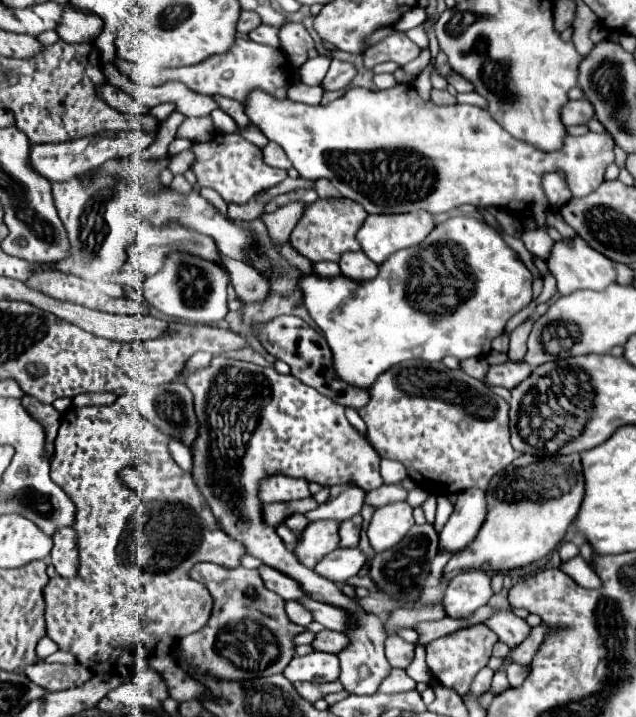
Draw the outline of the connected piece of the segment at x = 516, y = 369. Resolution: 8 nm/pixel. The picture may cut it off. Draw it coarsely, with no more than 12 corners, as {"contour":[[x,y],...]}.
{"contour":[[507,361],[493,365],[487,385],[501,385],[511,391],[531,375],[529,363]]}

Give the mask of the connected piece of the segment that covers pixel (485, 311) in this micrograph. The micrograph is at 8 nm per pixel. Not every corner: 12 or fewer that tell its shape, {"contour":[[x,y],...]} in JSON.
{"contour":[[481,219],[299,279],[337,375],[485,357],[533,299]]}

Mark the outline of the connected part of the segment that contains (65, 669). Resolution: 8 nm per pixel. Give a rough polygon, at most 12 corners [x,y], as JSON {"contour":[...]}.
{"contour":[[27,665],[23,673],[47,691],[81,687],[91,671],[73,665]]}

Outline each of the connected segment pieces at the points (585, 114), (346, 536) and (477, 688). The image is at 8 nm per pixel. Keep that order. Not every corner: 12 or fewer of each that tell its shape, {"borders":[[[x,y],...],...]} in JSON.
{"borders":[[[587,99],[569,101],[561,111],[565,125],[593,119]],[[361,515],[339,527],[339,547],[357,547]],[[489,667],[477,673],[469,693],[483,695],[491,687]]]}

